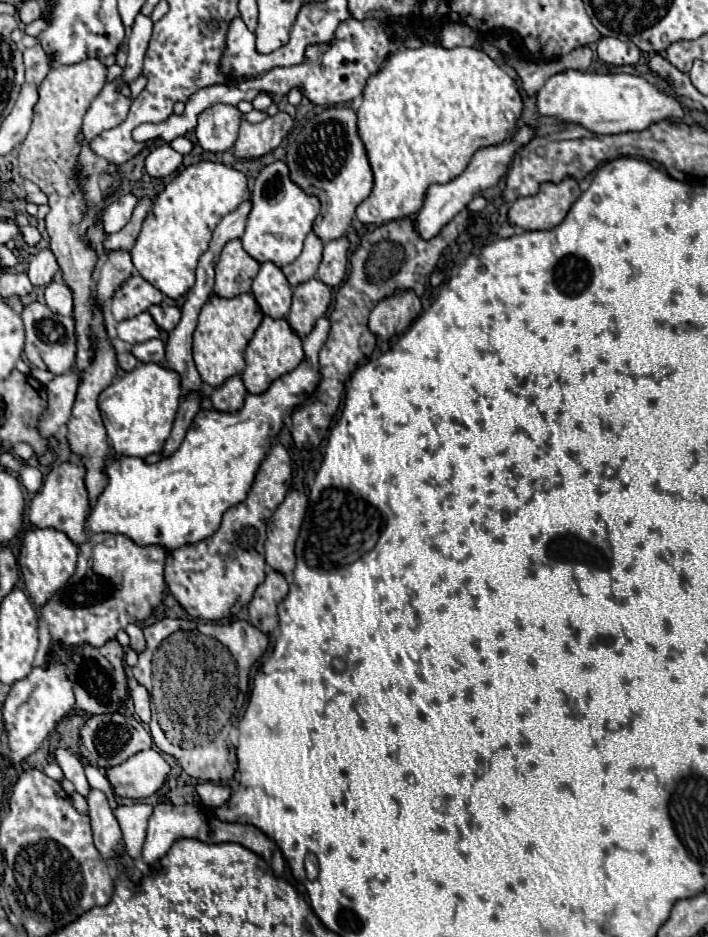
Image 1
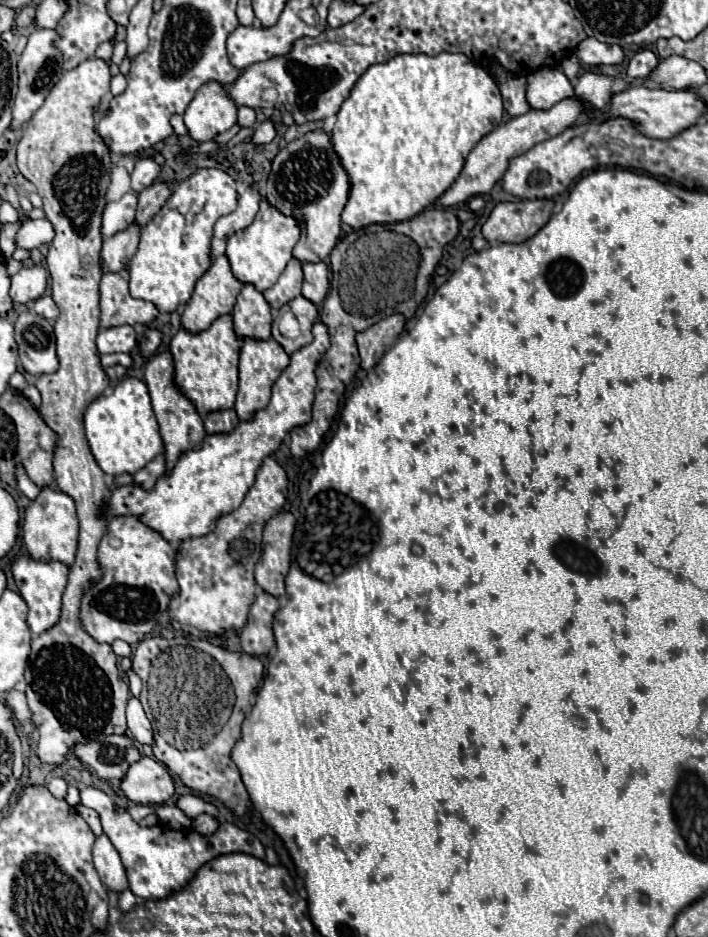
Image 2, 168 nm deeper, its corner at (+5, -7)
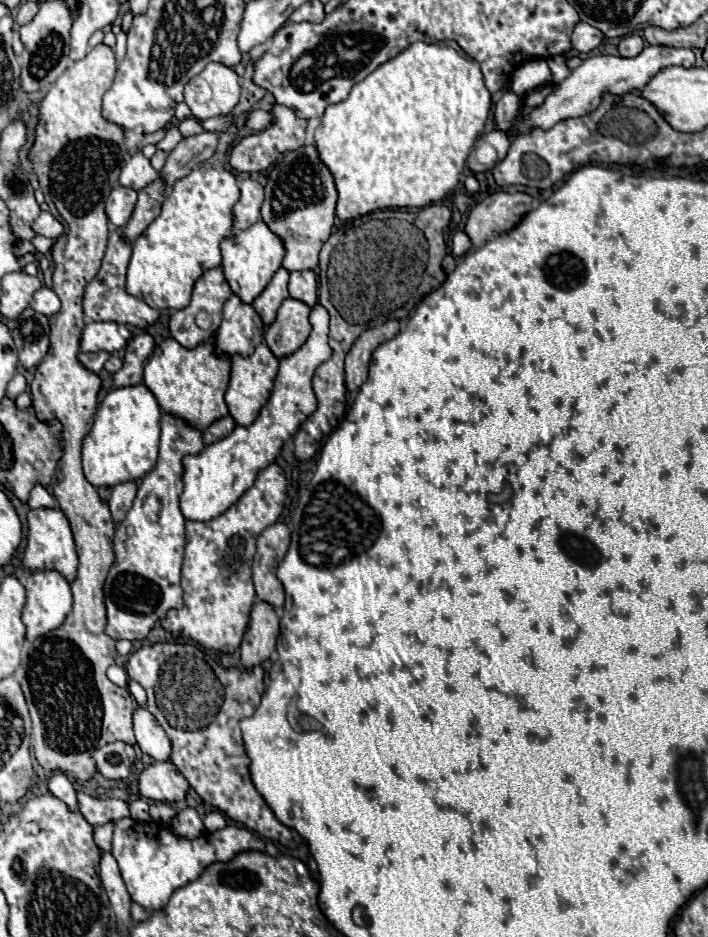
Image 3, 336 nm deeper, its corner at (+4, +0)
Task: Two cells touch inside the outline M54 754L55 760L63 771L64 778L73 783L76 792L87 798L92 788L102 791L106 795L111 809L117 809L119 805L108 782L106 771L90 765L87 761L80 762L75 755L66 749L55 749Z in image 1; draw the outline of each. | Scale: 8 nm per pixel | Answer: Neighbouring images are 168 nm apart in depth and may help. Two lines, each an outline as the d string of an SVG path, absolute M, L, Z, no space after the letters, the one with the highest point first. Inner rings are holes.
M55 749L55 760L63 771L64 778L68 779L75 791L87 798L89 791L92 790L90 783L85 775L83 762L80 762L75 755L66 749Z
M87 761L83 764L85 775L93 789L102 791L110 804L111 809L117 809L119 806L116 800L115 794L113 794L112 787L108 782L106 771L102 771L101 768L96 768L90 765Z

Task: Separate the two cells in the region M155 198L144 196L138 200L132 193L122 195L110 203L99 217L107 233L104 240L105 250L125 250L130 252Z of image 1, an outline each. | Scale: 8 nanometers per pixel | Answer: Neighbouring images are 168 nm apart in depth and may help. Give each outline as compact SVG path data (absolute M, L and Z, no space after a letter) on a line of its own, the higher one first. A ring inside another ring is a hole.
M132 193L122 195L114 203L110 203L99 217L104 224L103 229L107 234L113 234L125 227L130 221L132 212L138 204L138 199Z
M144 196L138 200L136 208L132 212L131 219L122 227L120 231L113 234L107 234L104 240L105 250L125 250L130 252L150 210L152 210L155 198Z

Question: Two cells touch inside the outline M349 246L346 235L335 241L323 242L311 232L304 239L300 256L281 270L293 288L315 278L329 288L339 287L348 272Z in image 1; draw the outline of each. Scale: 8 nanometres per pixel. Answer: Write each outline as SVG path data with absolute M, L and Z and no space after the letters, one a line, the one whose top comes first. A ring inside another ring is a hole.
M314 232L308 234L304 239L300 256L286 267L281 267L290 287L296 288L305 281L317 278L317 268L322 260L323 247L323 241L318 239Z
M347 236L323 242L322 260L317 268L317 278L329 288L343 284L349 266L349 241Z

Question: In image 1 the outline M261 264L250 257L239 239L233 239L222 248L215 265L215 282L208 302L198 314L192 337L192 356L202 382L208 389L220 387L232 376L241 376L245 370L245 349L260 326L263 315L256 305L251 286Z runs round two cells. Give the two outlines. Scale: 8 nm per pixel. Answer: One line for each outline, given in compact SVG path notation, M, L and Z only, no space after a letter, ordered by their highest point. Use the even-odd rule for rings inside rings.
M233 239L222 248L215 265L215 282L212 294L217 297L233 299L243 293L251 292L254 277L261 264L250 257L239 239Z
M251 292L233 299L211 294L198 314L192 337L192 356L202 382L208 389L220 387L232 376L241 376L245 370L245 349L260 326L263 315Z

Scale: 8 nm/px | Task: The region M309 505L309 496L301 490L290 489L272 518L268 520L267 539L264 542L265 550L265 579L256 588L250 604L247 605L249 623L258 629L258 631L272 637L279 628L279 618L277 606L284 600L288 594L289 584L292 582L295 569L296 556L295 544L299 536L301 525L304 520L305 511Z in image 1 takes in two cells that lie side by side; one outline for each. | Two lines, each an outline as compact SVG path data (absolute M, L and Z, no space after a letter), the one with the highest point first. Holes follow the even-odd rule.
M290 489L272 518L268 520L267 539L264 542L265 563L274 571L282 573L288 584L293 579L295 544L307 505L309 496L305 492Z
M265 568L265 579L256 588L250 604L247 605L249 623L258 631L272 637L279 628L277 606L288 594L289 584L282 573Z

